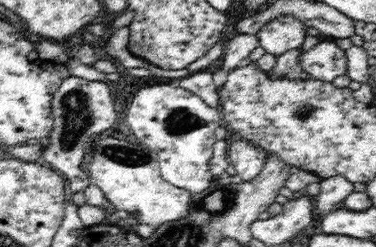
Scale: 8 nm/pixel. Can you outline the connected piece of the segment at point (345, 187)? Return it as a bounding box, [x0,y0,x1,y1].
[314,176,354,219]

